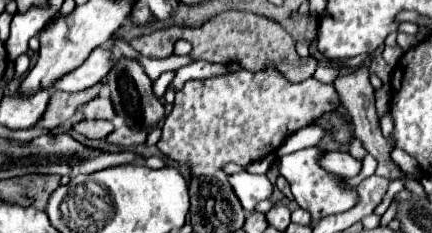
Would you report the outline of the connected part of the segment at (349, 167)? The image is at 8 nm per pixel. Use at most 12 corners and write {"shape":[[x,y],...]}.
{"shape":[[321,152],[323,170],[357,176],[361,162],[349,152]]}

